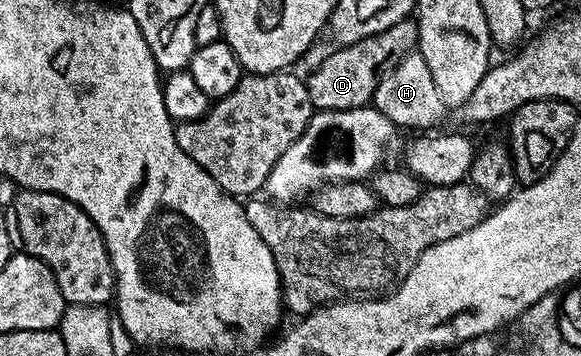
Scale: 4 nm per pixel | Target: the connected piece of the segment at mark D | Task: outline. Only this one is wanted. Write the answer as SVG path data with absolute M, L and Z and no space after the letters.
M408 20L393 24L385 32L377 36L369 36L365 40L357 40L352 46L339 46L312 72L306 75L307 91L312 107L320 110L348 110L361 108L374 99L377 84L406 54L412 53L419 44L418 21Z

